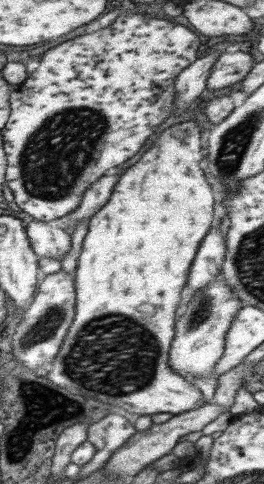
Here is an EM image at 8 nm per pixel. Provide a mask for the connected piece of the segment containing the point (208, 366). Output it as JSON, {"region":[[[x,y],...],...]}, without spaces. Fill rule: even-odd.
{"region":[[[223,275],[213,277],[209,285],[201,287],[177,313],[175,319],[175,337],[169,349],[169,367],[173,375],[193,383],[201,383],[203,379],[211,379],[215,375],[215,367],[225,353],[225,335],[235,319],[235,315],[245,307],[245,303],[235,295],[233,287],[225,281]]]}

